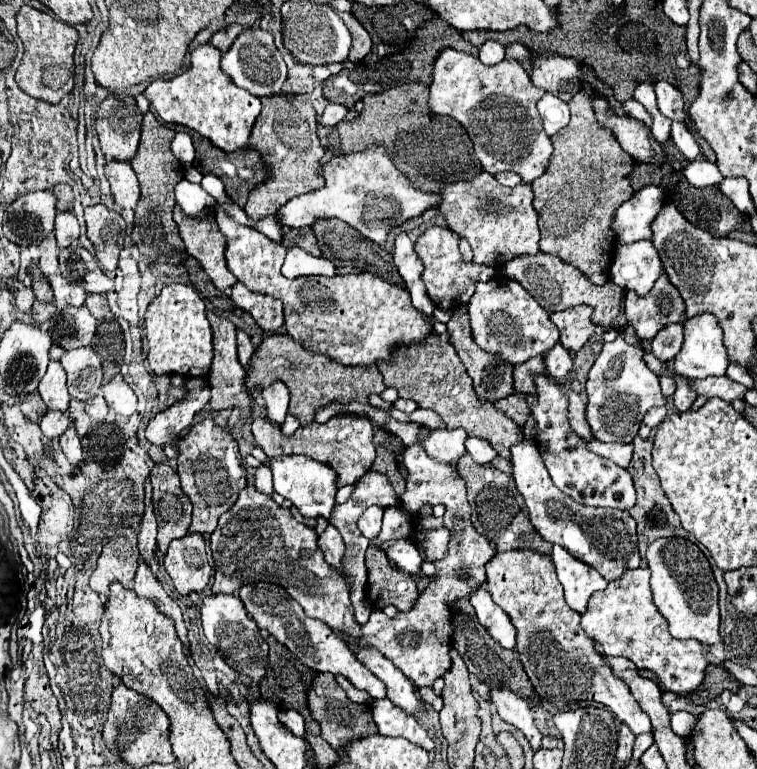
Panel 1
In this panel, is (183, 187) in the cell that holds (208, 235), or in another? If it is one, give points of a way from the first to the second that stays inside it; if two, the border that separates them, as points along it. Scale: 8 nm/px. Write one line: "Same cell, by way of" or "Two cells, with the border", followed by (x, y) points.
Two cells, with the border (177, 205), (180, 205), (181, 209), (187, 215), (196, 215), (199, 214), (202, 210), (205, 210), (207, 207), (214, 206)

